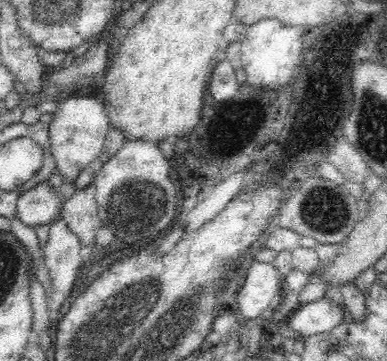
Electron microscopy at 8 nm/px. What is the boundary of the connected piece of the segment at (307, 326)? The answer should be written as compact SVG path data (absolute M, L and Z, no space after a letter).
M323 297L305 305L300 304L285 321L297 336L327 333L344 321L345 309L345 305L340 307L335 301Z

